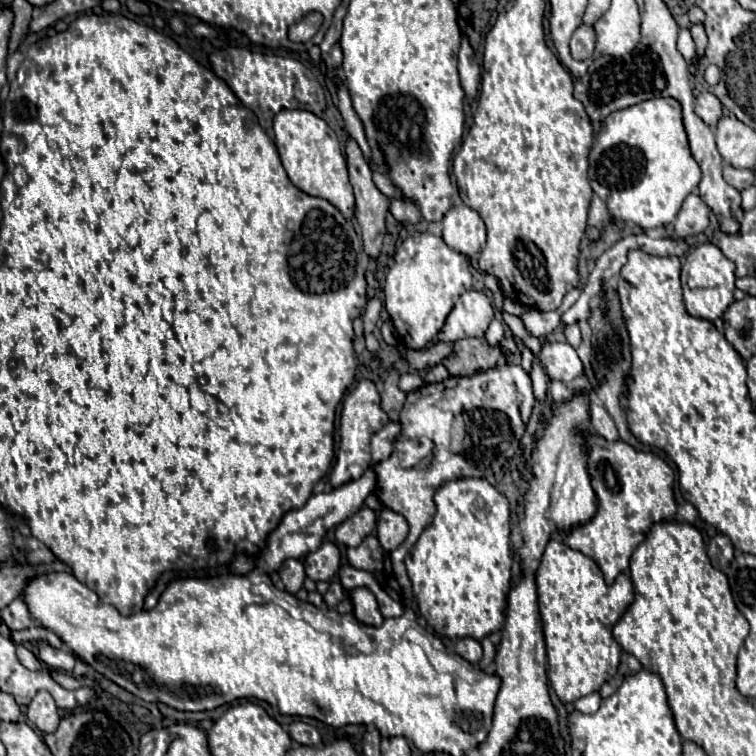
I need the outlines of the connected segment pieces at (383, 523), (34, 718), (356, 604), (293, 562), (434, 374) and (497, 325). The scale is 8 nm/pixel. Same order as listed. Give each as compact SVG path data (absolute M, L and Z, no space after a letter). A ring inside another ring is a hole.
M383 509L379 513L379 521L377 521L377 537L381 547L389 553L393 549L397 549L405 537L407 537L407 521L403 519L403 515L391 511L391 509Z
M37 691L33 701L27 705L27 719L41 733L53 733L59 725L59 709L47 691Z
M355 589L349 591L349 598L353 601L353 615L359 623L363 625L373 625L379 627L383 623L383 615L379 613L377 601L367 589Z
M287 559L287 561L283 561L283 565L279 567L277 573L279 573L285 589L291 595L295 595L303 587L303 581L307 577L305 575L305 567L303 567L303 563L299 559Z
M437 365L425 373L425 383L441 382L449 377L447 369L443 365Z
M493 319L493 321L491 321L491 325L489 325L489 329L487 329L487 333L485 333L485 339L487 339L491 345L495 345L495 343L501 343L503 338L503 323L501 323L499 319Z

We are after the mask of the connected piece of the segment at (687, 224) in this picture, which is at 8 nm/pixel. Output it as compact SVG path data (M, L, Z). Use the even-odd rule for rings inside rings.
M695 193L687 195L675 219L675 237L685 239L689 235L703 233L709 227L709 215L711 215L711 209L699 195Z

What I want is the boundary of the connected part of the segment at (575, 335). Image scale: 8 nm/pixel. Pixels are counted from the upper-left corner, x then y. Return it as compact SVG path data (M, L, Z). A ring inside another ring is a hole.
M565 325L563 327L563 333L565 333L565 339L567 339L567 343L571 347L575 347L575 345L581 343L581 331L579 331L577 325Z

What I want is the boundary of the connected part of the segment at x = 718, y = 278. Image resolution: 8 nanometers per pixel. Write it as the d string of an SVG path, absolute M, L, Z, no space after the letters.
M713 243L697 245L685 259L681 267L681 285L683 285L683 301L689 315L713 321L725 313L731 305L735 291L735 263L729 261L721 249Z

